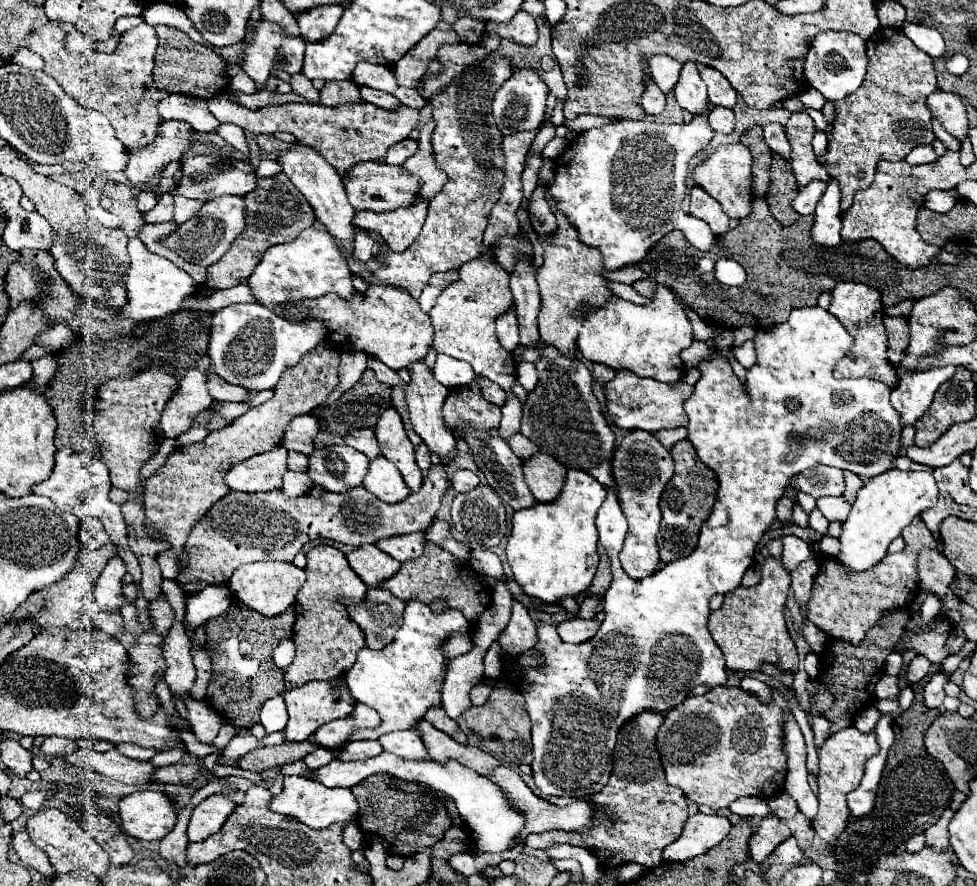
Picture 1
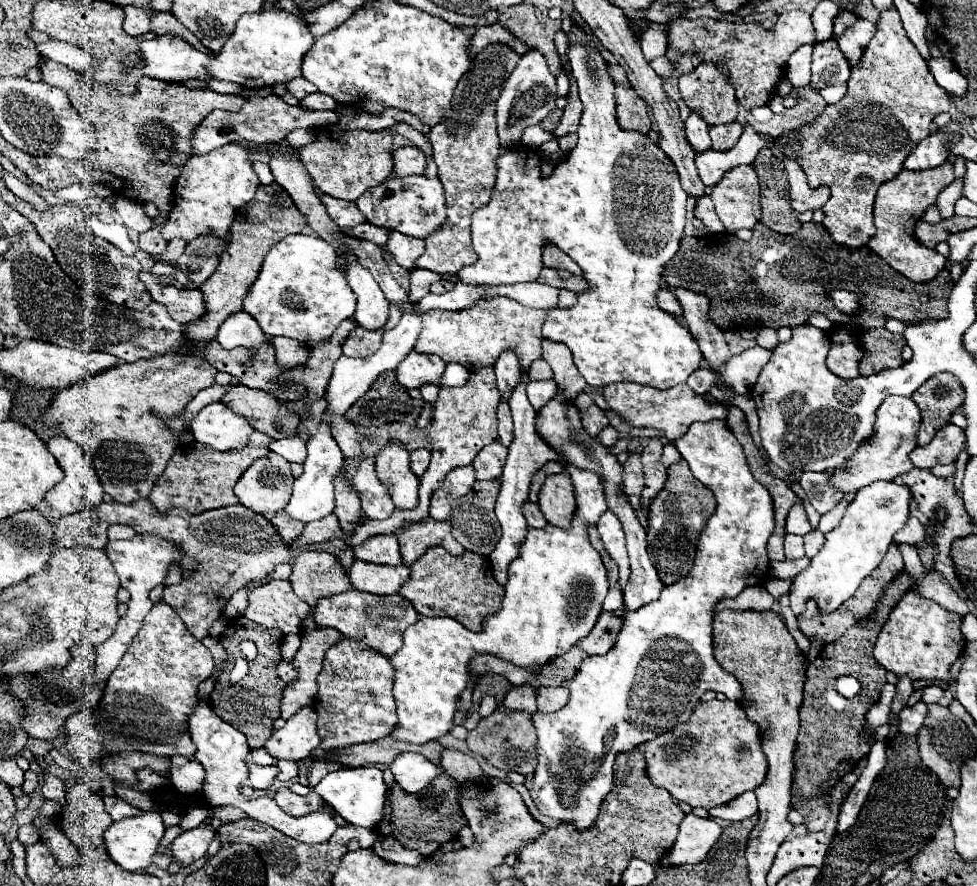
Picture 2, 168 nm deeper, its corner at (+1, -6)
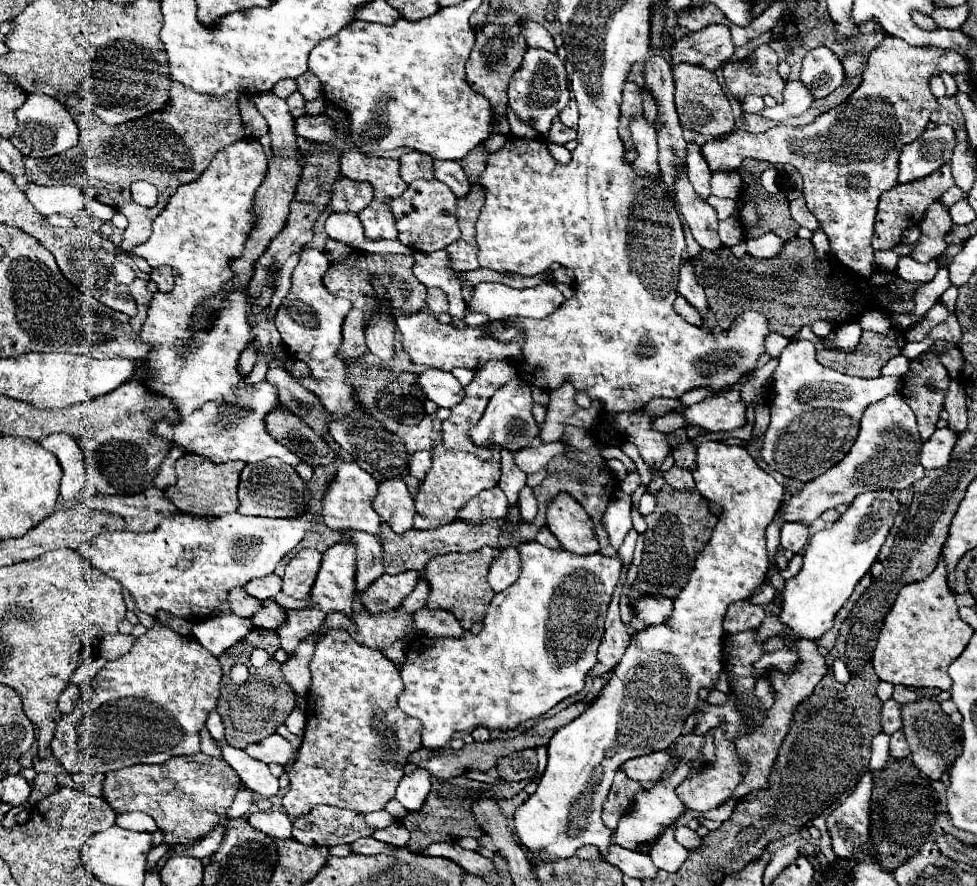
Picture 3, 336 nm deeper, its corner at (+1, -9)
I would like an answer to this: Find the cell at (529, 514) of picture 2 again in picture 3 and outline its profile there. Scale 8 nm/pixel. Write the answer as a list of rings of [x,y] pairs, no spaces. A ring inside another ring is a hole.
[[[543,528],[543,530],[537,534],[537,542],[543,544],[543,546],[547,546],[547,548],[553,548],[553,550],[559,550],[559,548],[561,548],[561,544],[559,544],[557,538],[549,532],[549,528]]]

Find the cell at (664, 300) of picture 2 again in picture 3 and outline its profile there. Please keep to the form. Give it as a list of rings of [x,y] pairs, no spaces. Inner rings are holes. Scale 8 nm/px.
[[[677,296],[677,300],[675,300],[675,312],[677,312],[683,320],[687,320],[689,324],[693,324],[693,326],[703,326],[703,324],[705,324],[705,320],[703,320],[701,314],[697,312],[697,308],[693,308],[689,302],[685,302],[683,296]]]

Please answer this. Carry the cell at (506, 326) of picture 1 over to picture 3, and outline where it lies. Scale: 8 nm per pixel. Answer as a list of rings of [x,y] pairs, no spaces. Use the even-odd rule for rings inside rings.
[[[515,378],[513,382],[503,386],[503,390],[497,390],[493,394],[481,420],[469,430],[471,442],[479,448],[489,448],[489,450],[493,446],[505,448],[509,452],[517,452],[517,450],[527,448],[531,444],[531,440],[539,434],[539,426],[531,414],[531,408],[533,408],[531,386],[527,386],[527,382],[523,382],[521,378]]]

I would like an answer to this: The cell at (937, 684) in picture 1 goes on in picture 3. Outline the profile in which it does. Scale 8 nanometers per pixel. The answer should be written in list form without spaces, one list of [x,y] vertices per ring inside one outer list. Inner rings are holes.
[[[895,732],[891,736],[891,742],[889,742],[889,756],[893,756],[895,760],[903,760],[903,758],[909,758],[909,746],[907,746],[907,740],[903,736],[903,732]]]

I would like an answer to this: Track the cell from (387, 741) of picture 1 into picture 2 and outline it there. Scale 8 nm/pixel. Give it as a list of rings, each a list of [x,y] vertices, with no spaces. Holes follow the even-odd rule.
[[[399,753],[393,763],[391,763],[391,771],[395,775],[395,781],[411,793],[419,793],[427,783],[431,783],[437,775],[443,773],[443,769],[435,763],[431,763],[427,757],[419,755],[419,753]]]

